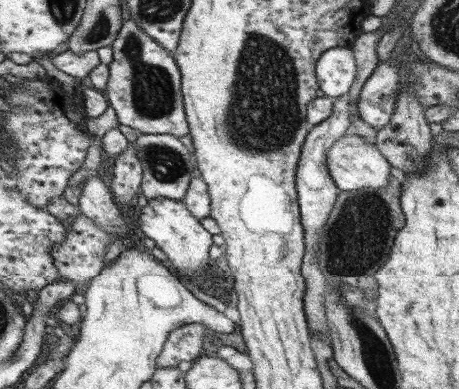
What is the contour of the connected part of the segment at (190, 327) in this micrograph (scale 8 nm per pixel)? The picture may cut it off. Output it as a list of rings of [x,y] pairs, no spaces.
[[[191,323],[176,329],[157,358],[157,368],[176,367],[182,360],[194,361],[194,358],[202,354],[206,332],[208,328],[200,323]]]

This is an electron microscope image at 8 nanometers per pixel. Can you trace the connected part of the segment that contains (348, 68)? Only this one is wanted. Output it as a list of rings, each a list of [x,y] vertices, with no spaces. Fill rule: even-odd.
[[[350,46],[324,51],[317,63],[317,76],[326,97],[346,94],[354,84],[357,62]]]

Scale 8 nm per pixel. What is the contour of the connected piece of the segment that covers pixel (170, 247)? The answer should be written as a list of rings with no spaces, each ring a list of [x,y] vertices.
[[[156,198],[141,208],[139,223],[140,230],[144,234],[156,242],[156,247],[165,254],[170,267],[174,268],[178,274],[189,276],[212,276],[212,268],[208,268],[210,256],[208,250],[212,246],[212,235],[206,231],[195,216],[192,216],[187,206],[178,200],[170,200],[166,198]]]

